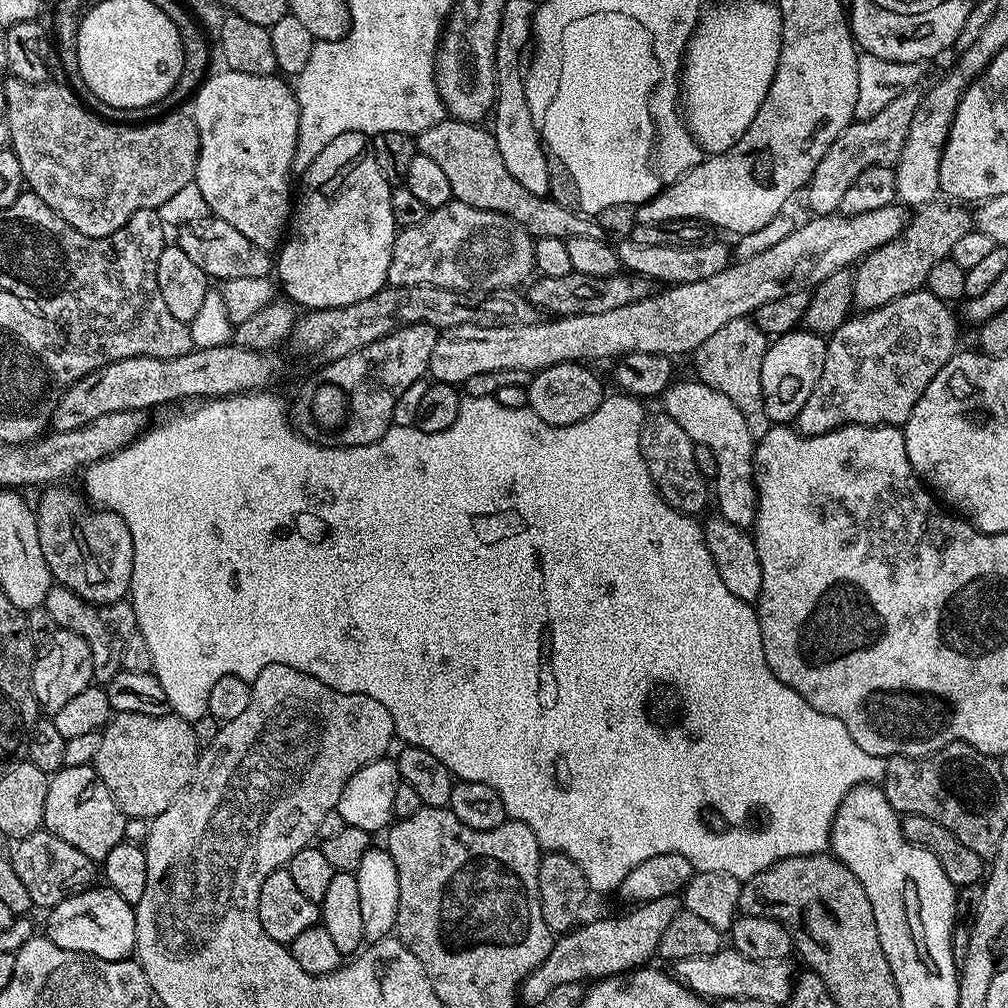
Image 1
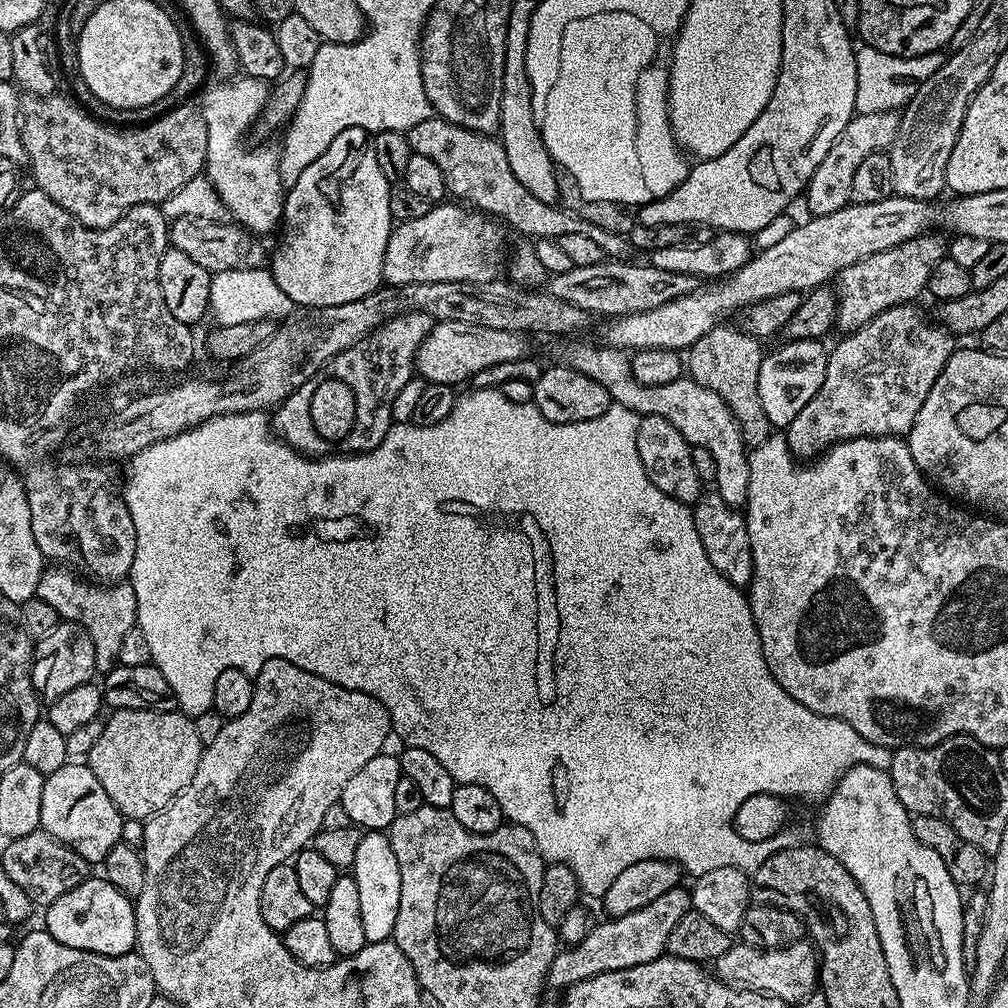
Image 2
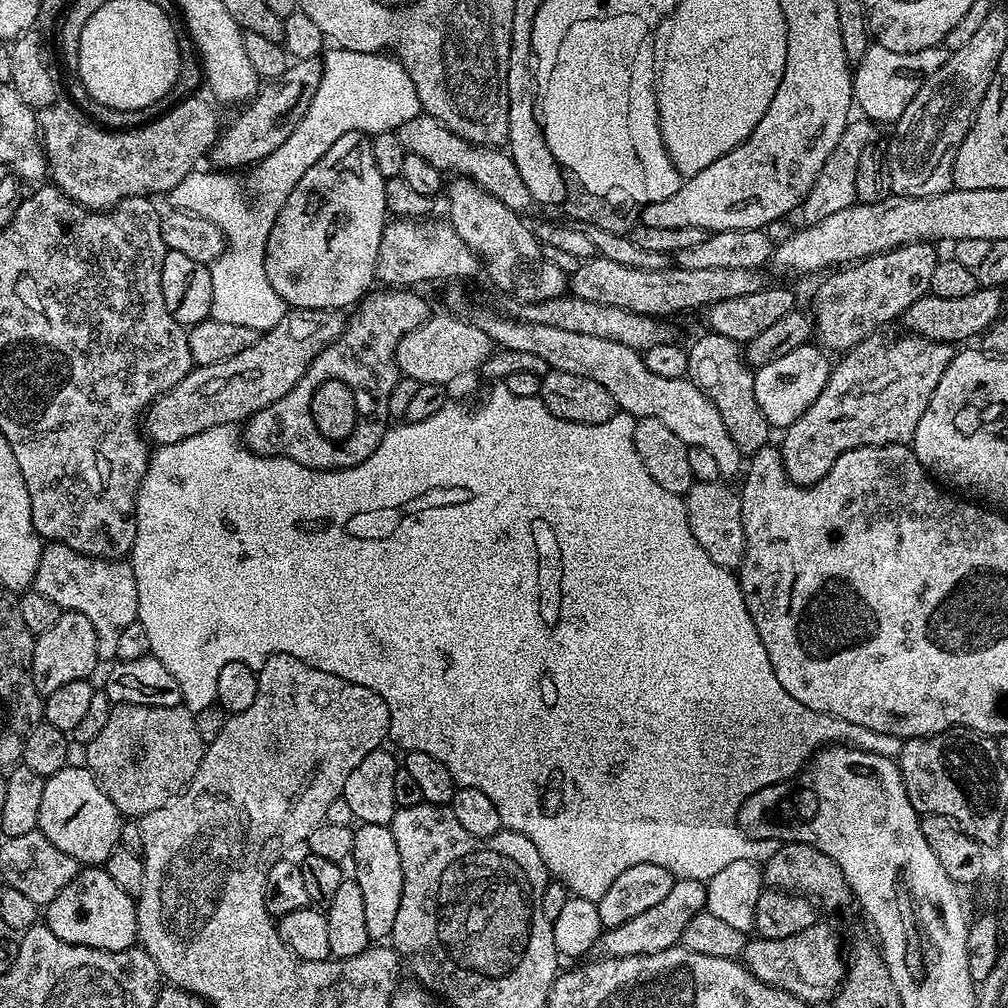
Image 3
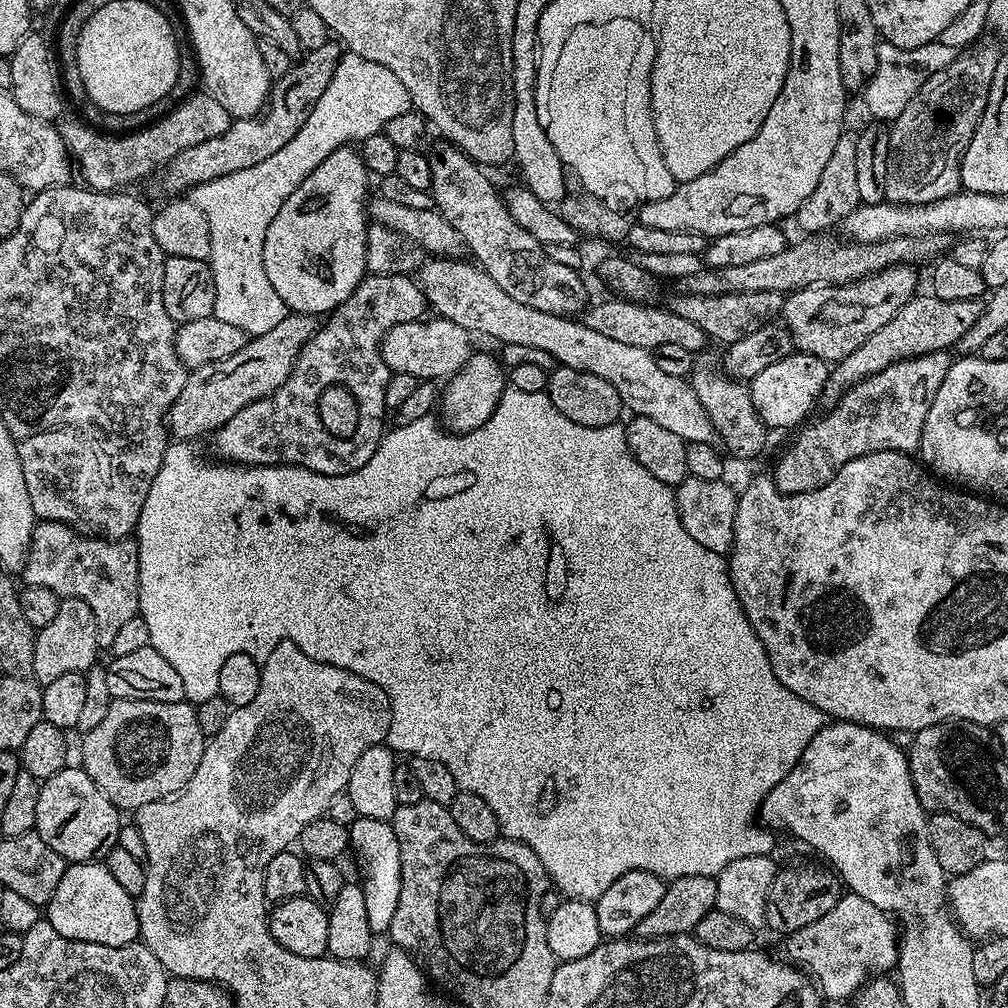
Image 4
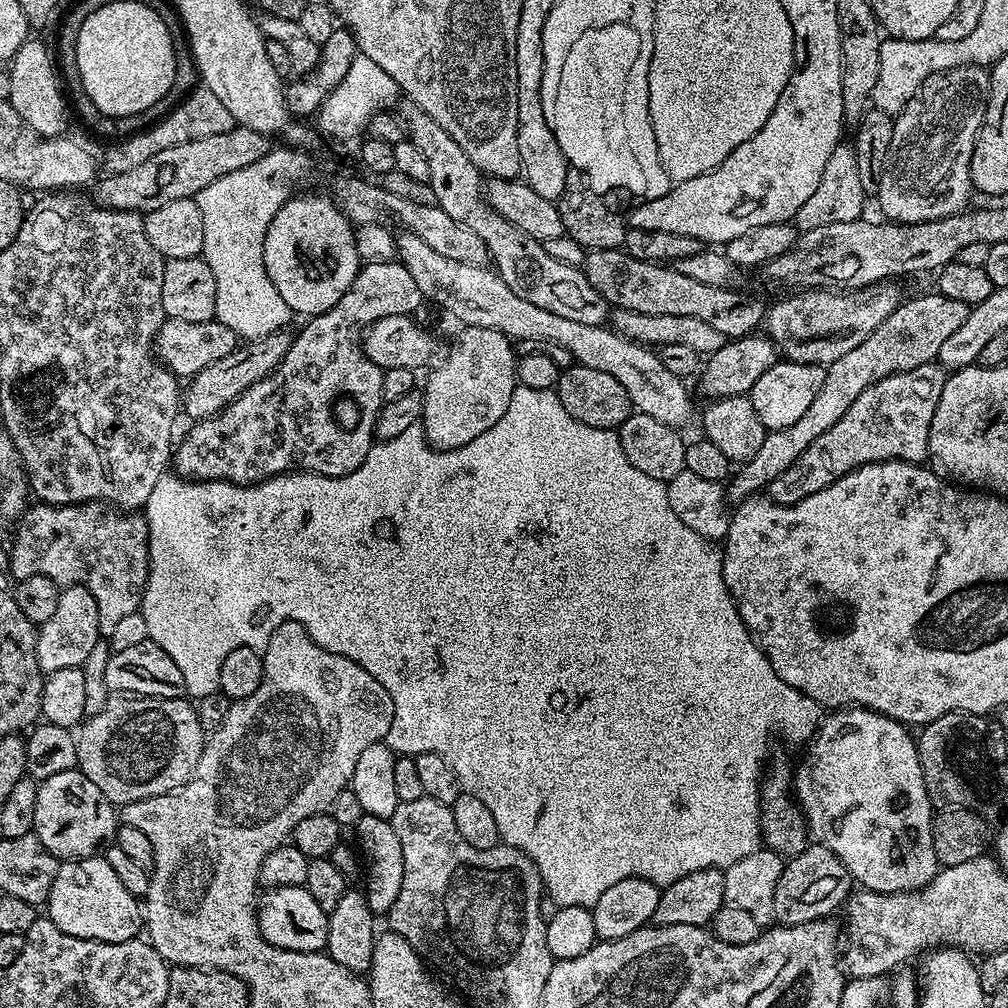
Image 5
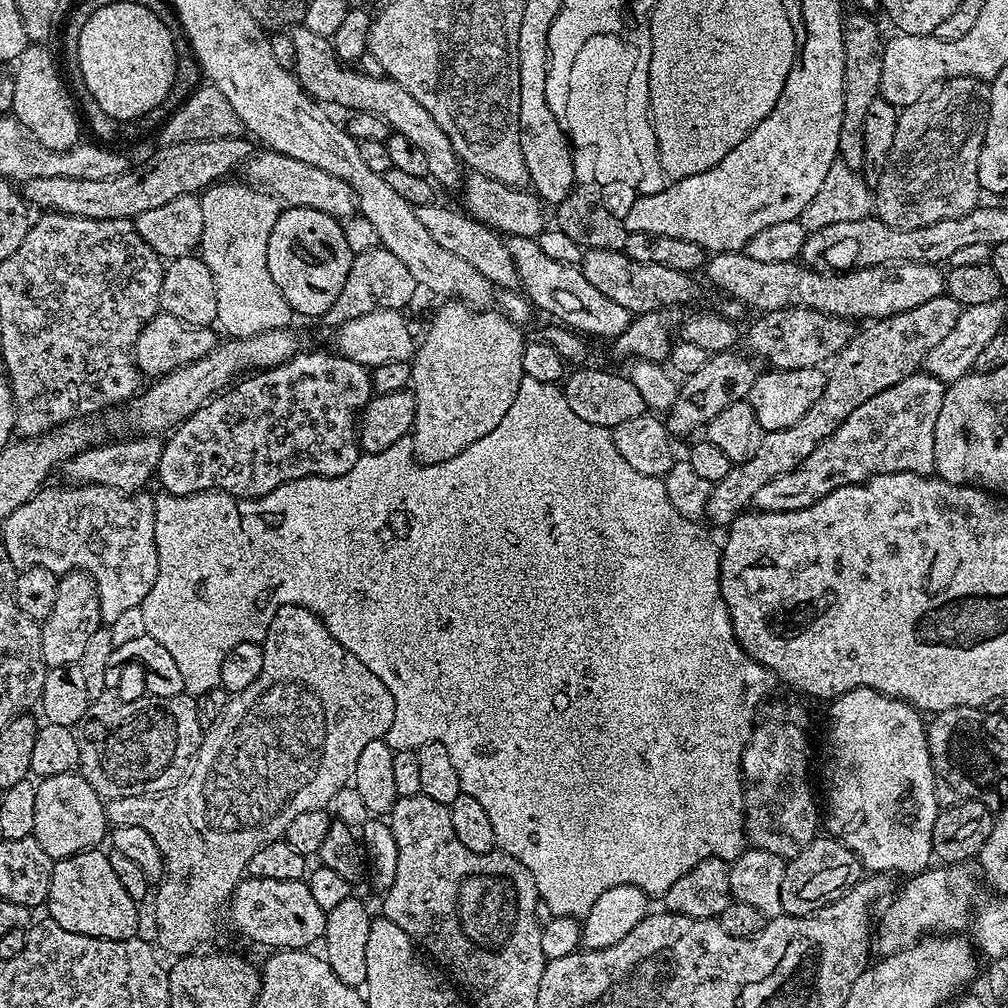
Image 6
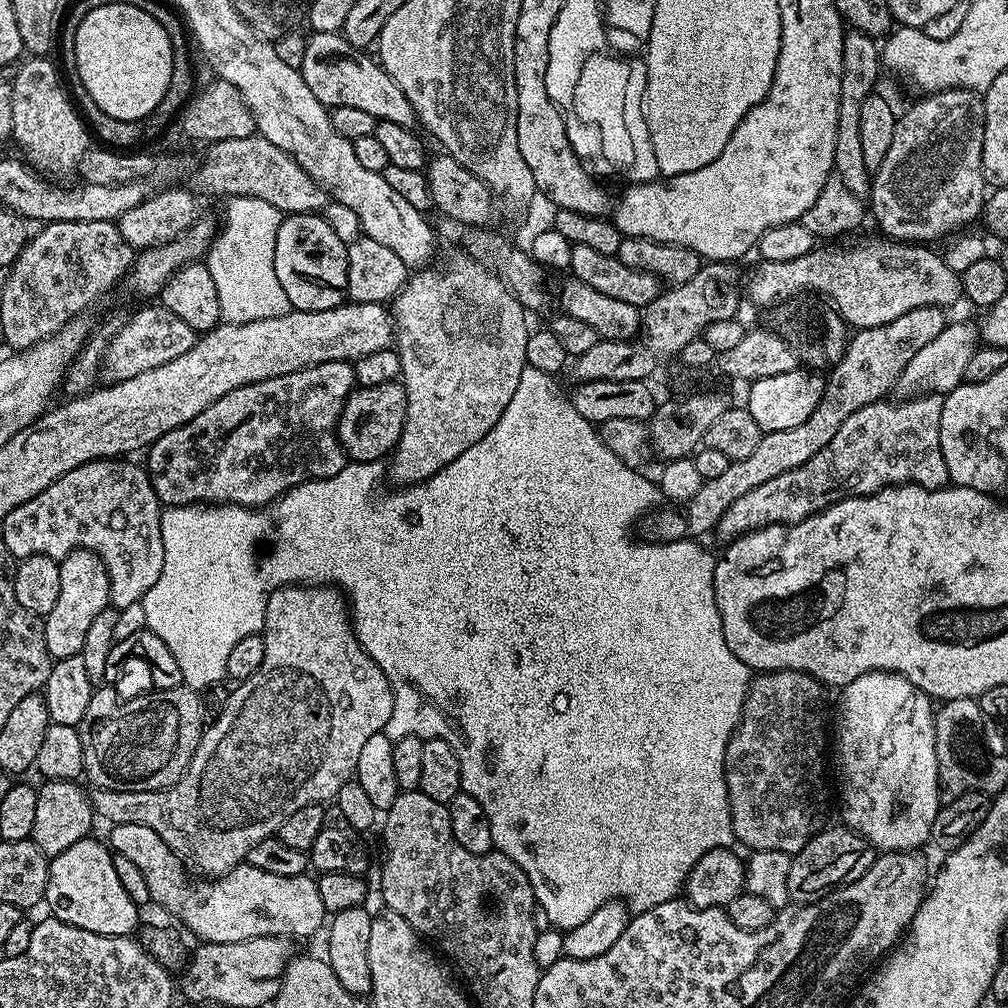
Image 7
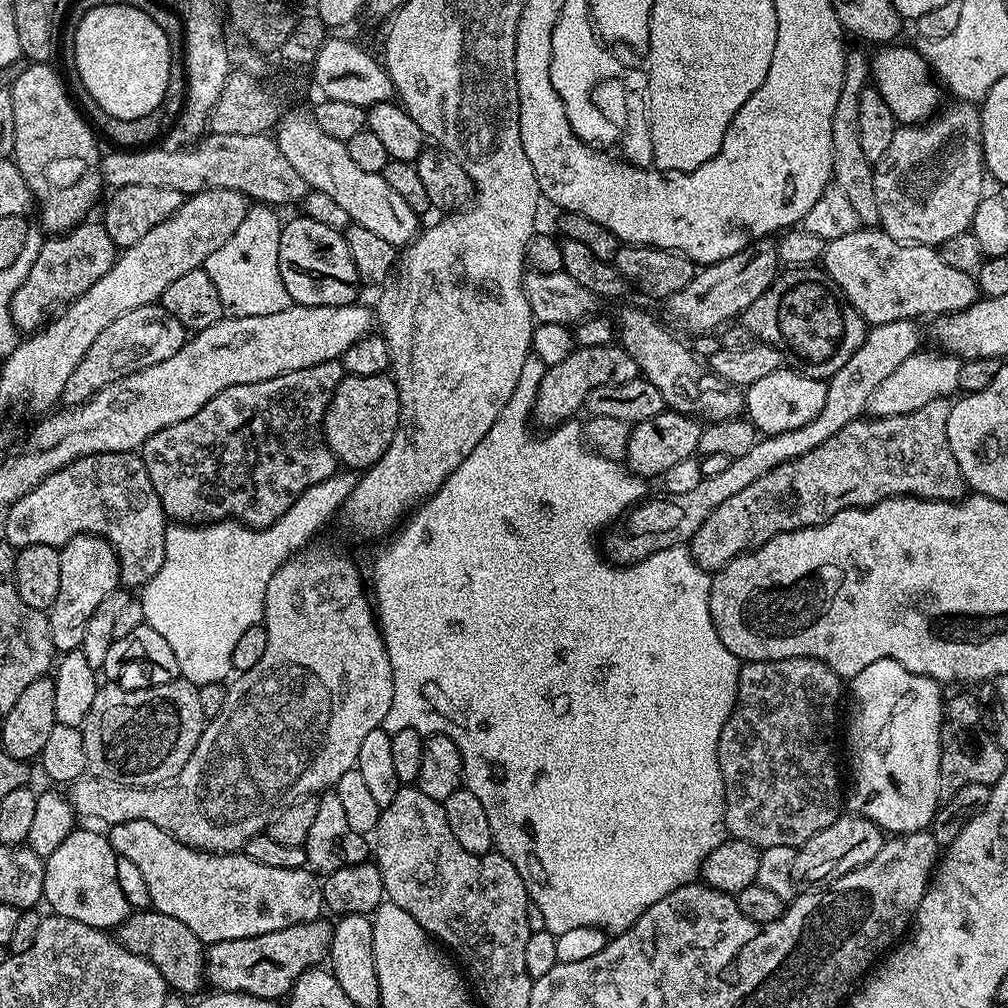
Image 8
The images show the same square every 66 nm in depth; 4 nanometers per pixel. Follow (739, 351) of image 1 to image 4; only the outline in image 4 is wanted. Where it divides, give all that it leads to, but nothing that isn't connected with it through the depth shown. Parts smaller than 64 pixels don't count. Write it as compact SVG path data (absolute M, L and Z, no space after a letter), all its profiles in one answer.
M705 350L693 359L690 383L694 394L698 394L698 402L702 402L702 410L710 414L716 440L729 457L732 455L736 460L752 460L763 454L770 432L765 428L762 418L758 418L758 410L754 410L751 387L745 381L729 376L724 371L721 357L717 353L715 356L712 350Z

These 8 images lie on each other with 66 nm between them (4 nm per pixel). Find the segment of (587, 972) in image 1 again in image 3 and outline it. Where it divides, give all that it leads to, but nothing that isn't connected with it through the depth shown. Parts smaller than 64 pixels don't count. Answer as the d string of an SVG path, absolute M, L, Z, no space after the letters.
M677 879L670 888L670 894L651 906L650 910L635 915L620 926L607 929L599 939L599 951L602 950L604 956L626 958L638 954L656 954L658 950L677 947L682 938L682 930L686 930L690 918L705 911L705 902L706 887L701 881Z

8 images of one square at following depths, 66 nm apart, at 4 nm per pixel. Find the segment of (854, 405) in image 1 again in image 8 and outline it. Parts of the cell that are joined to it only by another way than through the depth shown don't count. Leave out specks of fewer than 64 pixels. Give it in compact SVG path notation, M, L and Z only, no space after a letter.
M943 399L926 402L926 406L921 406L910 414L861 418L842 426L842 430L838 430L834 438L822 442L822 446L796 457L795 460L786 460L769 468L763 476L750 482L746 490L741 490L722 502L692 535L690 551L696 564L709 570L725 568L735 556L775 541L775 536L777 539L783 537L785 532L793 532L799 528L816 528L834 518L834 514L844 508L868 508L871 504L890 499L891 496L920 496L923 500L957 502L963 500L966 485L946 436L946 418L950 418L951 409L952 404Z

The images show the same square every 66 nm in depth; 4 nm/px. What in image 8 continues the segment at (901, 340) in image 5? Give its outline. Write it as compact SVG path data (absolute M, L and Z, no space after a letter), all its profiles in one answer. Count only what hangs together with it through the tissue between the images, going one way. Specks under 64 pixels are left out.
M895 320L869 327L868 337L862 342L862 346L858 346L858 350L854 350L852 357L846 361L846 366L842 366L838 374L828 377L826 403L806 426L757 439L756 445L747 454L734 458L723 473L719 473L717 477L704 478L690 492L684 503L676 498L648 498L635 505L623 519L607 529L608 537L602 543L603 555L617 566L627 566L637 564L655 552L691 541L702 522L731 495L746 490L750 482L763 476L769 468L786 460L795 460L796 457L822 446L822 442L834 438L834 434L838 434L842 426L861 419L868 411L870 394L874 394L874 390L882 386L883 380L890 378L890 374L894 374L894 370L898 370L898 366L902 366L902 362L906 362L906 358L910 358L910 354L921 347L920 326L915 320Z

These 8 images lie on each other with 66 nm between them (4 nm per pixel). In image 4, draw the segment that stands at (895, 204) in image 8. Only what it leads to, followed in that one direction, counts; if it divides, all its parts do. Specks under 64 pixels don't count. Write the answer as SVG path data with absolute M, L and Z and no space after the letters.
M977 42L950 66L929 76L897 120L891 121L884 167L884 198L890 204L929 204L961 191L960 163L986 110L1001 49Z

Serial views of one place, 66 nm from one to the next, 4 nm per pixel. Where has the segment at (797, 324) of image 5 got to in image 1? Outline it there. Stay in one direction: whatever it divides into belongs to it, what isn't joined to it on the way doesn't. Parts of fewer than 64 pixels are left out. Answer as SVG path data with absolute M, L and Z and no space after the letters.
M933 202L927 206L921 207L920 212L911 217L908 225L905 226L902 234L896 240L891 240L881 248L875 248L871 254L859 265L860 270L855 271L854 279L856 286L854 288L855 307L860 310L877 308L886 302L894 302L894 298L902 298L902 294L910 294L911 292L921 291L928 283L928 275L930 270L934 270L934 266L939 260L946 260L951 257L954 245L958 243L958 238L962 238L962 234L973 231L974 216L971 211L967 212L967 207L961 206L956 202L944 202L948 204L940 204L941 202Z

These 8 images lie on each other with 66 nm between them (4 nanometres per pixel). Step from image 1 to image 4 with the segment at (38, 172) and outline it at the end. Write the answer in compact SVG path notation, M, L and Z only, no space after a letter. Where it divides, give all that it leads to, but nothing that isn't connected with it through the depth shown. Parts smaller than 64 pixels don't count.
M197 90L182 103L169 109L165 116L136 132L105 134L83 119L75 119L61 123L59 129L68 147L69 157L78 169L78 176L84 179L81 181L93 192L114 192L127 189L132 186L128 184L136 184L147 176L155 177L164 165L182 154L182 150L198 146L198 142L218 138L218 134L223 134L234 118L222 110L222 105L207 91Z

